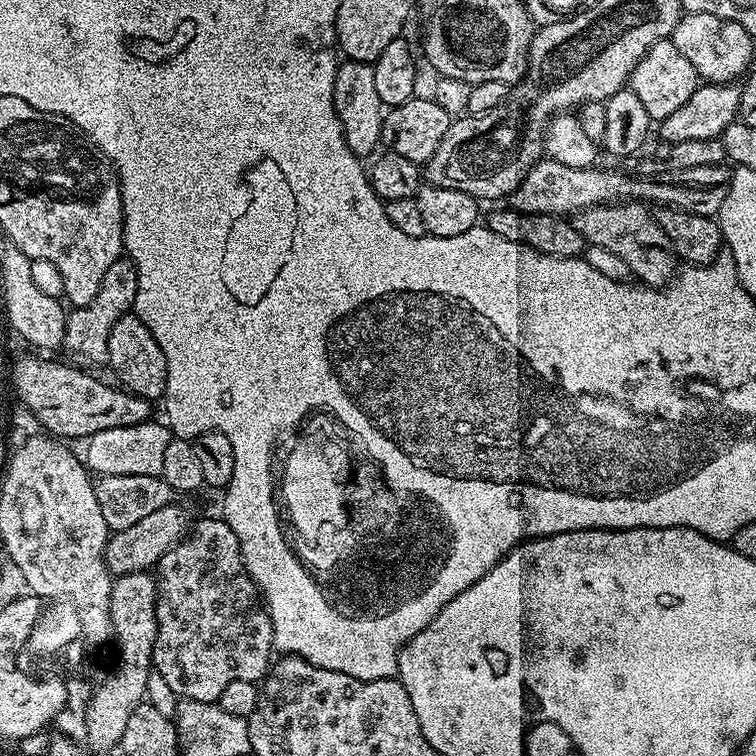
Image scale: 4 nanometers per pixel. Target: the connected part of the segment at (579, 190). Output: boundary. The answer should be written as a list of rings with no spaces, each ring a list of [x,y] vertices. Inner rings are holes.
[[[551,158],[541,159],[524,175],[524,181],[512,191],[511,207],[526,214],[548,214],[568,218],[592,204],[639,201],[640,192],[636,188],[645,188],[648,192],[653,191],[653,205],[679,206],[686,212],[715,217],[726,198],[728,183],[732,180],[733,174],[733,169],[727,163],[680,168],[677,172],[668,173],[663,179],[654,176],[625,175],[620,170],[607,172],[600,167],[575,168],[562,166],[562,162]]]

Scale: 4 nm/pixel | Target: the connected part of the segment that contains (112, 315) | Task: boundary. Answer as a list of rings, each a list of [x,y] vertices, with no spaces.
[[[127,258],[114,261],[102,278],[102,286],[98,286],[98,294],[94,294],[94,302],[86,302],[86,306],[72,308],[67,313],[64,321],[64,348],[88,364],[103,365],[108,358],[110,330],[114,330],[114,322],[118,322],[118,318],[129,315],[135,309],[137,294],[138,270],[132,261]]]

